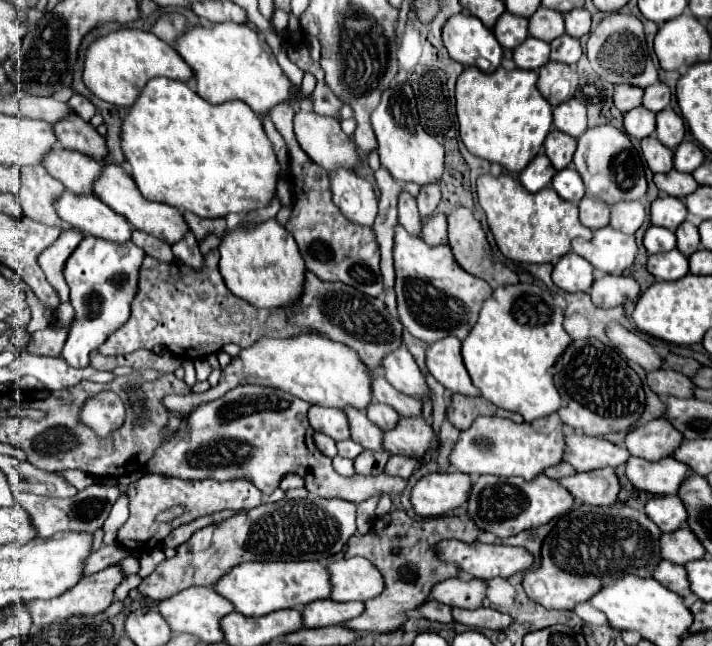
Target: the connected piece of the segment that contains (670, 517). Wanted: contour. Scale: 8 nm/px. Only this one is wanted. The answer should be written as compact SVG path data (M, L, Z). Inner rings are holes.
M665 495L665 497L653 497L647 501L645 511L649 519L653 519L661 531L673 531L685 525L687 511L685 505L677 495Z

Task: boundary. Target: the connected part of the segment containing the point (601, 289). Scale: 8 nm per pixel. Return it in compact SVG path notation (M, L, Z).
M594 267L591 301L601 309L625 305L639 297L639 283L631 275L603 273Z

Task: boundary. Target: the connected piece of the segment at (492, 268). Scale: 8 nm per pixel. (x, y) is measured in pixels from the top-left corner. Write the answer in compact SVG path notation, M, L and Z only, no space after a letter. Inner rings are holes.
M455 207L449 215L447 215L447 221L449 221L449 247L453 249L453 255L457 259L457 263L471 275L479 277L479 279L485 279L491 289L497 289L497 287L503 287L503 285L515 285L519 283L519 277L509 271L503 263L499 263L493 255L491 255L491 247L487 243L487 237L481 229L481 223L473 217L473 213L465 207Z

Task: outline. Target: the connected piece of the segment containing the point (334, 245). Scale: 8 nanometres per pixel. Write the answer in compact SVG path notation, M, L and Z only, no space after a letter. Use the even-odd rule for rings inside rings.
M281 105L271 111L271 121L287 141L291 157L291 173L293 173L295 209L289 221L285 223L285 229L295 237L307 271L313 271L317 277L325 281L341 281L345 285L359 289L361 293L377 297L383 291L383 283L379 271L379 245L375 239L375 231L371 227L359 227L349 219L345 219L345 215L333 203L327 171L317 163L313 163L295 139L293 115L295 111L289 105L287 107Z

